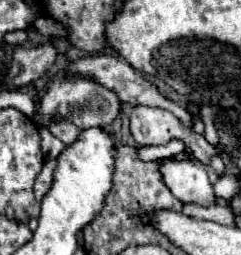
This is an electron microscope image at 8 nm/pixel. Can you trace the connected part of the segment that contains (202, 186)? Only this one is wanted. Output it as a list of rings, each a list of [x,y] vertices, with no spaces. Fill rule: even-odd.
[[[166,159],[160,165],[160,173],[168,189],[178,197],[182,203],[196,203],[202,207],[210,207],[216,203],[216,195],[212,183],[204,171],[204,167],[194,161],[172,161]]]

